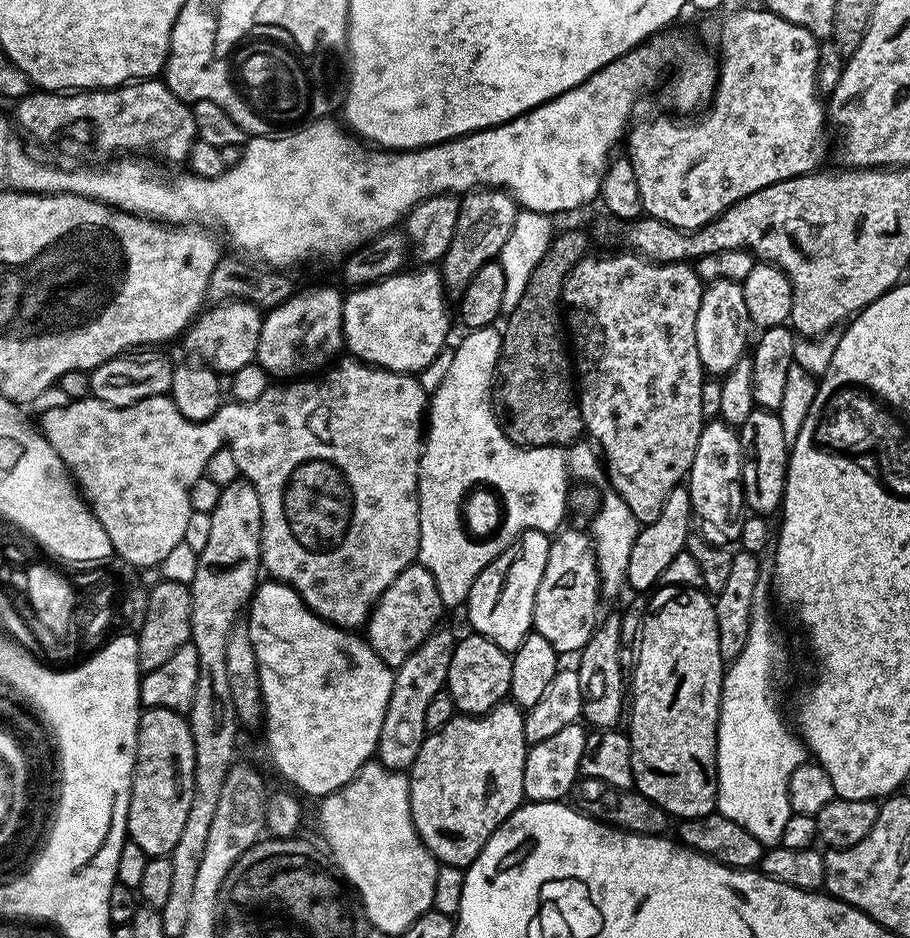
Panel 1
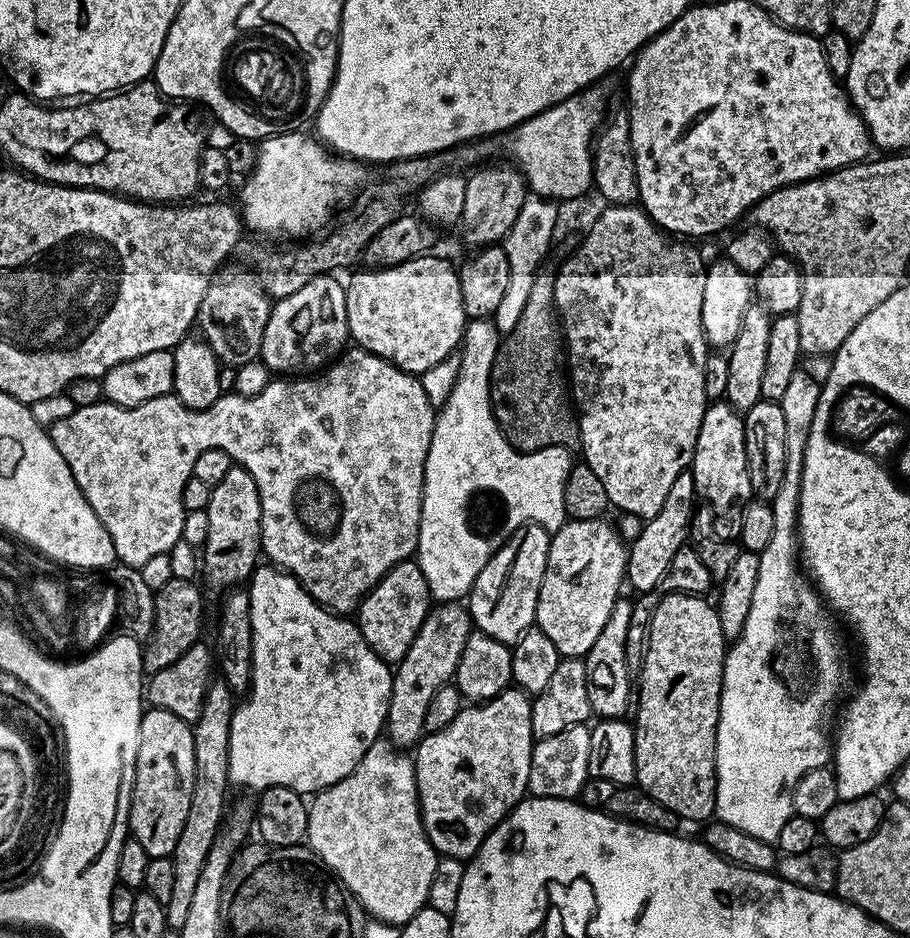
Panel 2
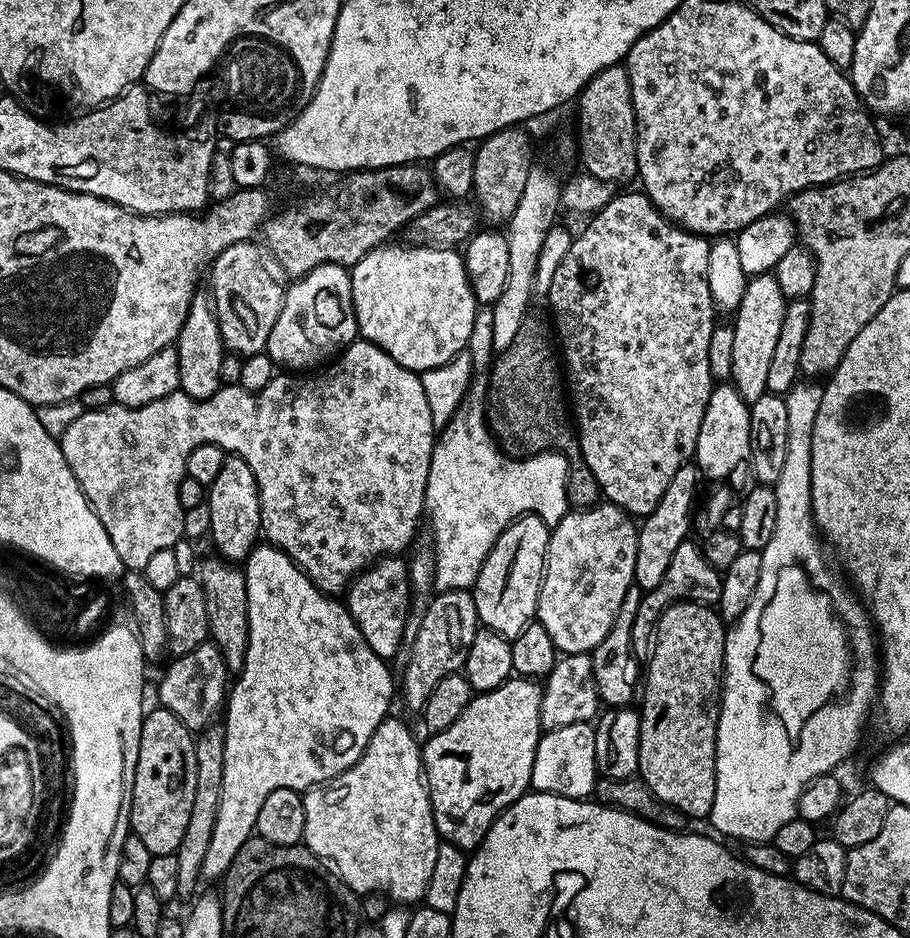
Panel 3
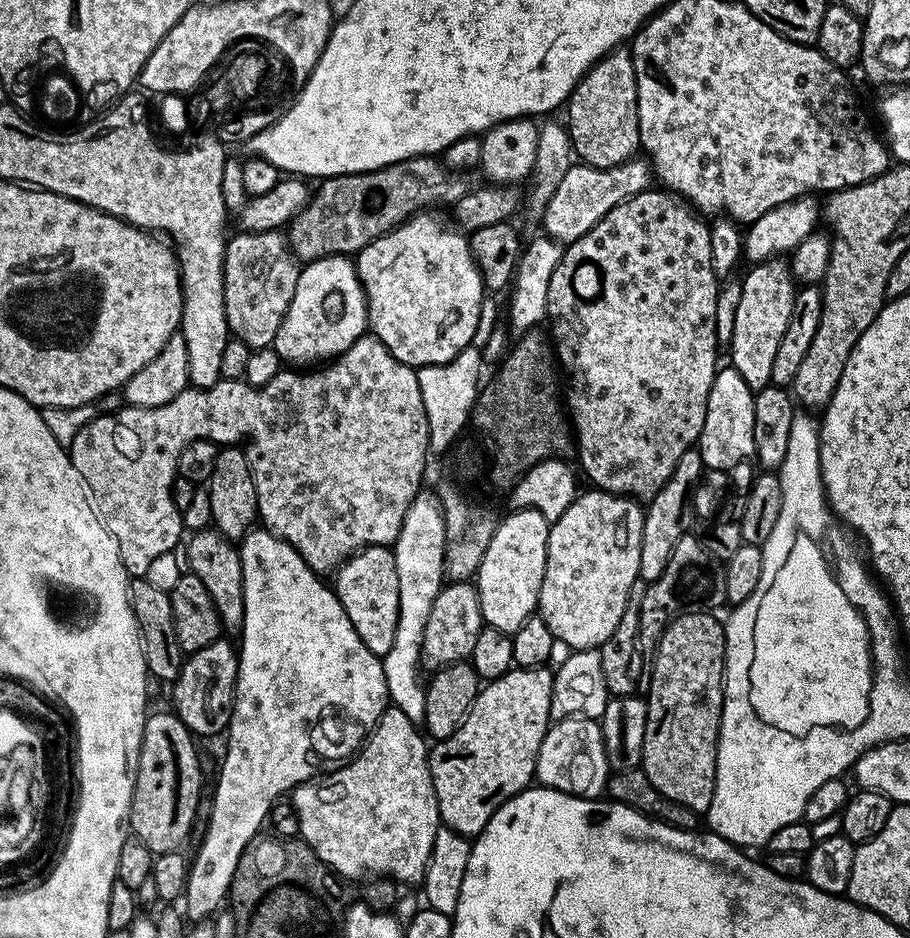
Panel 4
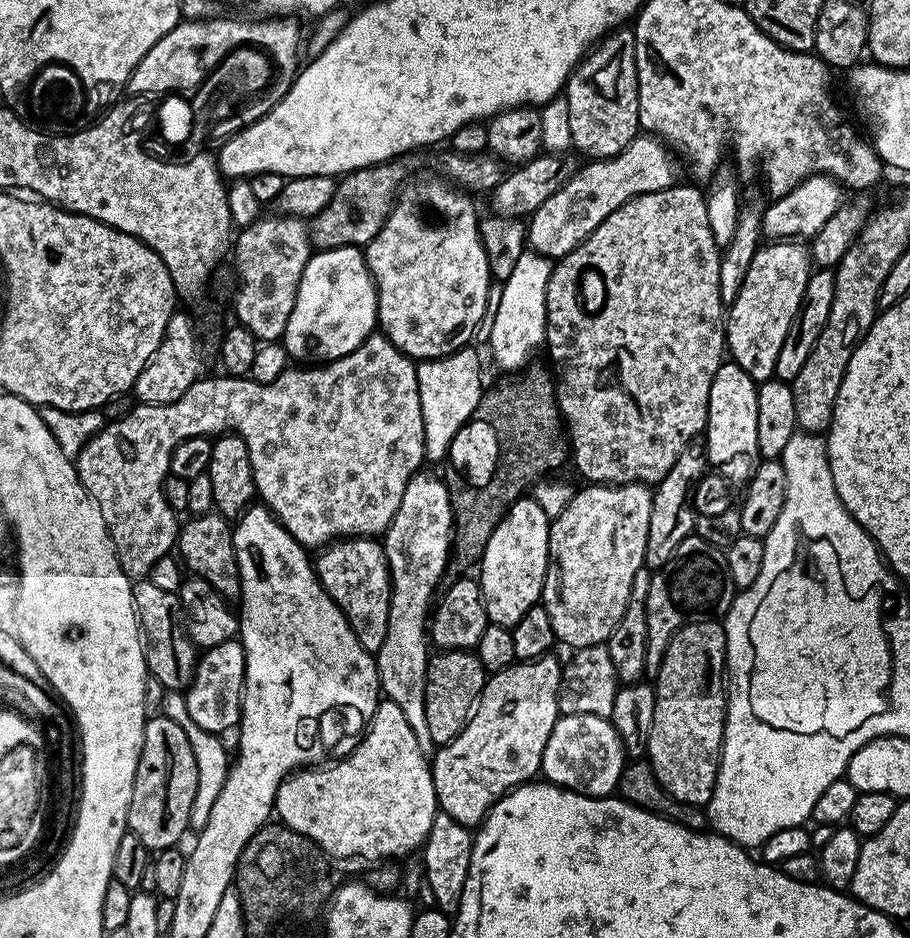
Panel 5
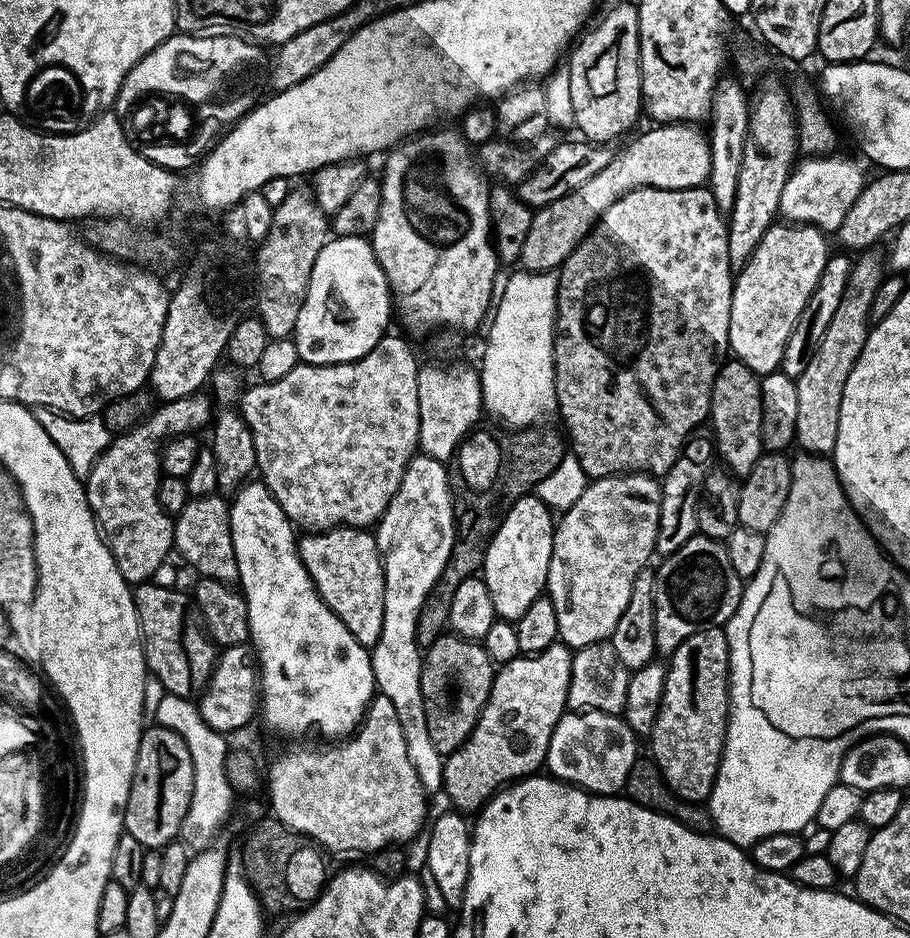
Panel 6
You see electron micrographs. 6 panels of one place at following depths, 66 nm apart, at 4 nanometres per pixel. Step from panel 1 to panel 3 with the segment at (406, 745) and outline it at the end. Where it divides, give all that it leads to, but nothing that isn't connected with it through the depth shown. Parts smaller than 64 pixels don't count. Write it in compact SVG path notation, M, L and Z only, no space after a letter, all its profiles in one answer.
M469 589L436 592L432 598L424 617L416 624L416 635L411 637L412 649L404 666L404 681L398 684L398 692L404 695L405 706L416 714L423 713L426 698L430 698L434 686L438 686L442 678L463 669L466 654L470 654L470 646L478 631L476 607Z

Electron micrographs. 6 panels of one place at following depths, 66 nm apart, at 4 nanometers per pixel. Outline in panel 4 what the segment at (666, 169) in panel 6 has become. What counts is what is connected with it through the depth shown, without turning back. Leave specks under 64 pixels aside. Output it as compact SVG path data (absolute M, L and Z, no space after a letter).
M633 158L626 161L625 164L619 164L613 168L591 168L588 164L573 163L572 168L566 170L566 178L562 178L562 182L558 182L558 190L554 190L554 198L550 198L550 202L546 206L542 217L543 231L561 245L572 244L578 238L582 238L582 234L590 231L598 221L606 218L606 214L610 214L610 210L614 210L614 206L618 206L623 200L629 200L632 196L649 191L653 184L652 169L647 159L644 158Z

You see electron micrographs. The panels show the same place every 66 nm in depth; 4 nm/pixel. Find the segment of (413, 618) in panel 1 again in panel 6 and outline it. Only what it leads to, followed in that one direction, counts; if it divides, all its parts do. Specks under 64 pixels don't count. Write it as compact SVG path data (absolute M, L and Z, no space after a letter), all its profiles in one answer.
M330 528L326 532L312 532L299 537L300 557L326 606L342 618L346 630L358 638L358 642L371 650L382 634L382 618L386 606L386 582L384 581L384 557L380 555L375 535L363 528Z

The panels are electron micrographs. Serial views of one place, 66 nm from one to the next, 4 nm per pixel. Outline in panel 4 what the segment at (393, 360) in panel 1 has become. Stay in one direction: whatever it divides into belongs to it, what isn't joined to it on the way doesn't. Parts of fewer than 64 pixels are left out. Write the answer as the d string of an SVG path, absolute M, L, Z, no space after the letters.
M417 214L405 220L403 224L387 232L386 235L370 242L370 246L366 246L354 256L356 273L360 279L360 284L364 287L364 301L368 304L368 328L371 335L378 337L382 346L386 346L386 350L390 350L390 354L394 354L394 358L398 358L398 362L415 369L450 362L463 348L469 347L474 338L474 330L478 330L478 314L482 310L482 302L486 299L486 289L480 277L478 266L472 257L472 251L468 245L468 236L455 227L452 227L453 229L448 228L446 221L428 215L432 214Z

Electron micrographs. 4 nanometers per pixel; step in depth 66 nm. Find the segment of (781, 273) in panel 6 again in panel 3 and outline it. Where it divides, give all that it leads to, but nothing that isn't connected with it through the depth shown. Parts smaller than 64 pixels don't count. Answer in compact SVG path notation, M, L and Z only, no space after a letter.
M775 275L754 276L747 281L747 288L742 294L741 304L738 305L734 313L734 323L732 324L734 330L734 362L732 363L730 383L733 388L738 390L738 394L749 406L758 402L758 398L762 398L768 391L766 370L770 370L770 354L774 354L774 342L778 342L778 330L782 326L785 303L786 297L780 292L780 287L776 285Z

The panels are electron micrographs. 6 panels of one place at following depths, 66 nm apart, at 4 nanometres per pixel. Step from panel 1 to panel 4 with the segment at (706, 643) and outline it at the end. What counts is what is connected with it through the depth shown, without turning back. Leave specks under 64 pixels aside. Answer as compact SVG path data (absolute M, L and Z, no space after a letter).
M685 610L679 616L675 616L666 626L662 634L660 644L654 653L656 661L652 664L652 681L648 684L646 699L648 701L648 713L646 714L646 738L642 746L642 758L640 759L646 778L656 787L663 796L686 806L697 814L707 813L710 802L714 798L714 786L716 785L716 751L720 741L720 719L724 709L724 630L725 625L716 621L717 617L711 612L694 612Z

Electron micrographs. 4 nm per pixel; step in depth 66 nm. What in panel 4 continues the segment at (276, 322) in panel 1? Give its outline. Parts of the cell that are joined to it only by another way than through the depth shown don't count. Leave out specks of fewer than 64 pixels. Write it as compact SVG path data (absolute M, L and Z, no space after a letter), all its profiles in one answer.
M327 256L301 267L298 286L294 286L294 298L271 347L275 348L285 365L316 366L346 351L359 336L365 335L367 328L368 304L364 301L364 287L360 284L355 263L347 256Z

